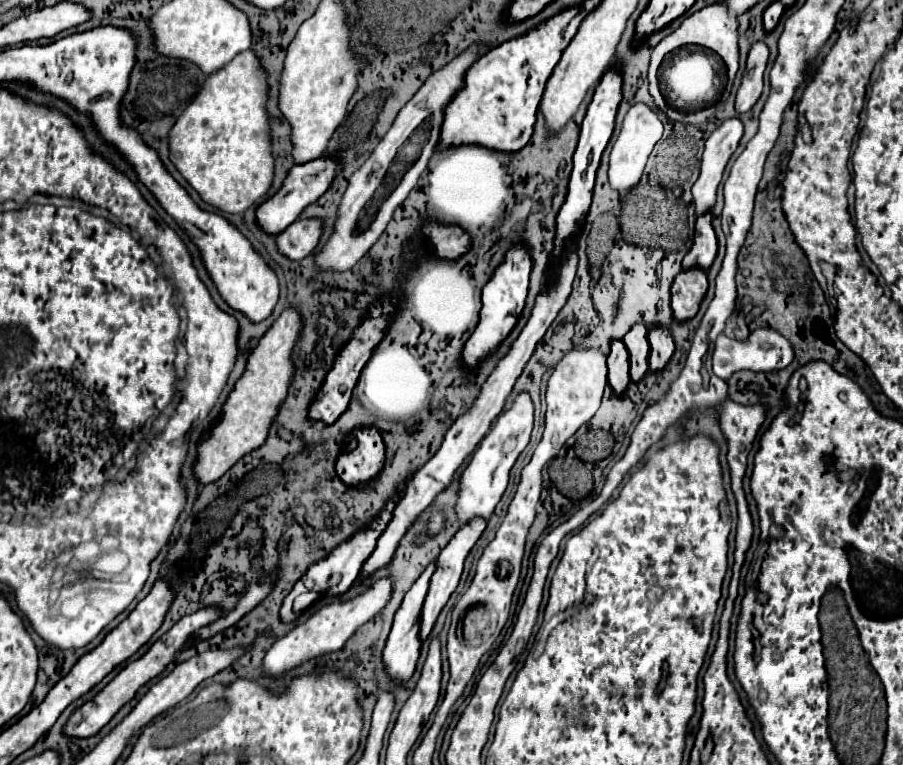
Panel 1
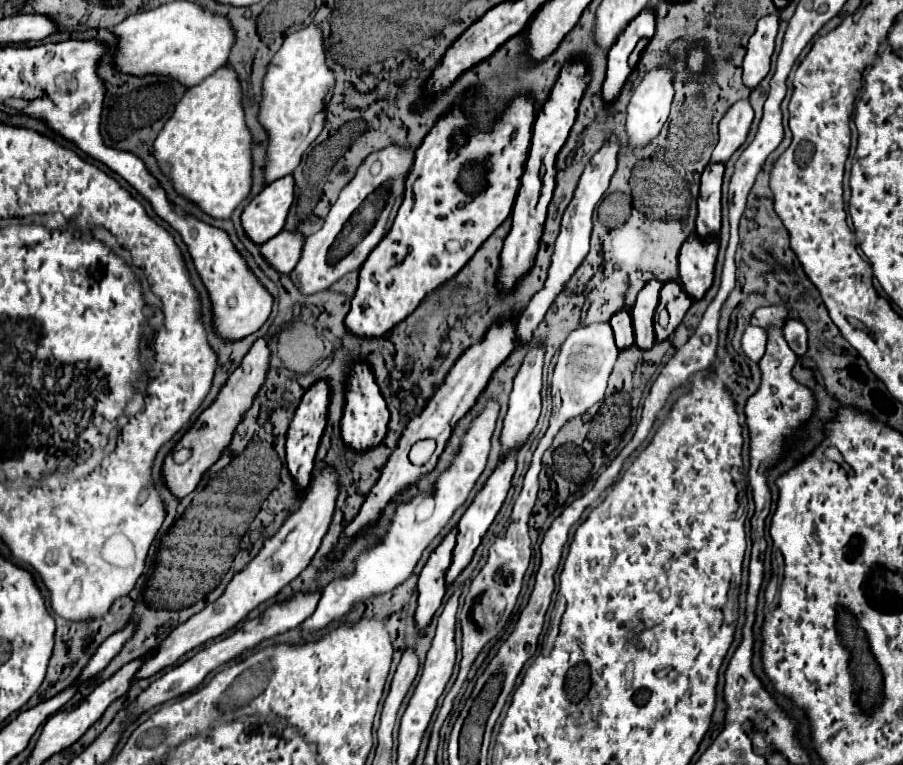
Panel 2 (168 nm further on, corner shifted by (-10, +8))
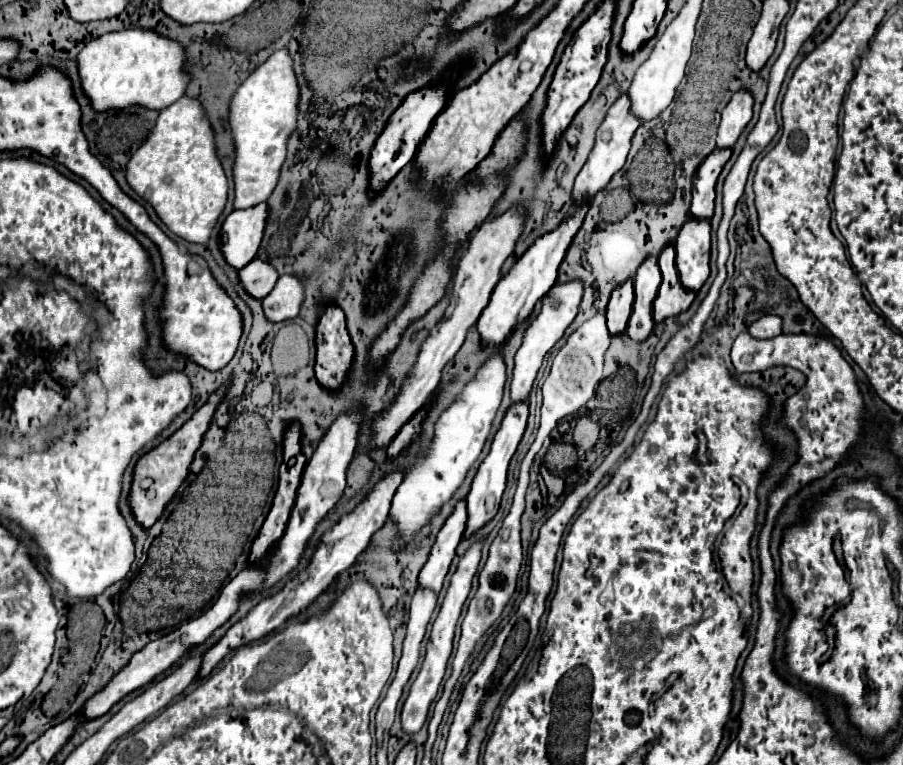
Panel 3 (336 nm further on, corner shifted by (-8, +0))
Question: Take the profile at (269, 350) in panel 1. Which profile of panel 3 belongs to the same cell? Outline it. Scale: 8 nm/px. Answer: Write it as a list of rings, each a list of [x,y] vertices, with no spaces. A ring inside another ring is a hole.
[[[222,390],[214,392],[210,396],[210,400],[202,408],[198,408],[194,412],[194,416],[180,430],[176,430],[170,438],[166,438],[154,450],[150,450],[144,456],[140,456],[140,460],[136,462],[134,478],[132,478],[132,488],[130,488],[130,494],[128,494],[128,504],[130,504],[130,510],[134,514],[134,518],[136,518],[136,522],[142,528],[148,530],[158,520],[158,516],[162,514],[162,510],[170,502],[170,498],[176,494],[176,490],[184,482],[184,478],[188,474],[188,466],[190,466],[190,462],[194,458],[194,452],[200,448],[202,436],[208,430],[212,414],[214,414],[216,406],[220,404],[222,396],[224,396]]]

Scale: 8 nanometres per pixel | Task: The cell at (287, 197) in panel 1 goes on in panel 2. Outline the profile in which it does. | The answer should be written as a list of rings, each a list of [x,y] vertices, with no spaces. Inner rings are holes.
[[[288,174],[268,184],[242,212],[242,226],[250,240],[264,244],[282,232],[294,202],[294,176]]]

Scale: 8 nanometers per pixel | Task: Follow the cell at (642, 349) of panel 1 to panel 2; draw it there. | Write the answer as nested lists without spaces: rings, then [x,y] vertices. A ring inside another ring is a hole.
[[[652,280],[648,282],[642,292],[636,298],[636,304],[632,306],[632,324],[634,324],[634,336],[636,336],[636,346],[640,350],[650,350],[656,342],[654,336],[654,312],[658,306],[658,294],[660,294],[662,284]]]

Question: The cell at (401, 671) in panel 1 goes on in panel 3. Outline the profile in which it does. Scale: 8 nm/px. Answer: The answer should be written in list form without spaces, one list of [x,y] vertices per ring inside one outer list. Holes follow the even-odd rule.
[[[460,500],[454,506],[454,512],[446,518],[446,524],[442,526],[442,530],[436,536],[436,542],[432,546],[430,558],[424,564],[418,584],[422,588],[430,588],[434,592],[440,592],[442,588],[442,580],[450,568],[450,562],[454,558],[454,550],[462,540],[462,534],[466,530],[466,520],[468,520],[468,512],[466,512],[466,502]]]

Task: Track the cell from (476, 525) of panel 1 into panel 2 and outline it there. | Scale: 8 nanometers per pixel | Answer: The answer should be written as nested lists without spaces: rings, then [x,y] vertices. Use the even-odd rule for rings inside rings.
[[[506,456],[506,458],[500,458],[494,474],[486,480],[484,488],[476,494],[476,498],[472,500],[472,504],[468,506],[468,510],[464,512],[464,516],[460,518],[458,522],[458,542],[456,542],[456,548],[454,548],[454,556],[452,556],[452,564],[446,572],[446,586],[452,586],[454,580],[460,576],[460,572],[470,564],[472,556],[474,556],[474,550],[480,546],[480,540],[482,536],[486,534],[486,530],[490,528],[490,524],[494,522],[504,498],[506,498],[506,492],[510,488],[510,480],[512,480],[512,474],[516,470],[516,456]]]

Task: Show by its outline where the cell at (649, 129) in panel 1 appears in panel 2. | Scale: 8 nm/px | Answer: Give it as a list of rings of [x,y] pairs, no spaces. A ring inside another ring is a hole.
[[[658,66],[650,70],[644,80],[638,84],[638,88],[632,94],[632,100],[628,104],[628,120],[626,120],[626,136],[628,136],[628,148],[646,148],[654,138],[658,138],[662,126],[666,124],[670,116],[670,104],[672,104],[674,88],[672,88],[672,72],[664,66]]]

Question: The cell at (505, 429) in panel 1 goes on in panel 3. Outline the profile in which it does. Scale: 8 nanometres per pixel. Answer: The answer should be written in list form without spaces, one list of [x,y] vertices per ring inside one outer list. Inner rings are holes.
[[[568,280],[568,282],[554,284],[554,288],[550,288],[550,292],[546,292],[546,296],[542,298],[542,308],[540,308],[538,316],[534,316],[530,320],[526,334],[524,334],[524,342],[522,342],[520,350],[516,352],[516,366],[514,366],[514,376],[512,376],[512,402],[520,402],[520,400],[528,398],[532,382],[536,378],[536,372],[538,372],[546,352],[562,338],[564,330],[576,318],[582,294],[584,294],[584,282]]]

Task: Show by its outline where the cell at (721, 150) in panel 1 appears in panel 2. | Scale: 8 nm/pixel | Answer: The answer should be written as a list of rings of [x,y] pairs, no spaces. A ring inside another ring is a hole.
[[[748,100],[736,102],[720,120],[720,140],[712,152],[712,164],[726,164],[730,156],[746,142],[754,110]]]

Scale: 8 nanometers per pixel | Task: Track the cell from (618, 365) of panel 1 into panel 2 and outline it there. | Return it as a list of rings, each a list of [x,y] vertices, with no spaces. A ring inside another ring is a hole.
[[[620,310],[616,312],[616,316],[612,316],[610,326],[614,330],[616,336],[616,346],[620,350],[626,350],[630,346],[634,346],[634,328],[632,328],[632,318],[630,318],[630,310]]]

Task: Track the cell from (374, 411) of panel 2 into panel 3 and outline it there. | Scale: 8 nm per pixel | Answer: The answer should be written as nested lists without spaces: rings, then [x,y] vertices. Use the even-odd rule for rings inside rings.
[[[326,302],[316,324],[316,378],[324,388],[338,390],[350,372],[354,348],[346,330],[344,312],[336,302]]]

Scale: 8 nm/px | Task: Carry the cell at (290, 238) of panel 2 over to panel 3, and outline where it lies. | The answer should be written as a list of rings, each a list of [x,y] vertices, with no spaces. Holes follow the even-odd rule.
[[[254,258],[250,264],[246,264],[244,268],[238,270],[238,278],[240,278],[240,284],[244,286],[246,294],[254,296],[256,300],[262,300],[274,288],[278,274],[270,264]]]

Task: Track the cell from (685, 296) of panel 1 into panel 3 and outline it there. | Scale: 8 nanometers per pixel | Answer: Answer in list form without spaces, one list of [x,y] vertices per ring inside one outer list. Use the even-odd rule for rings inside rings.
[[[690,216],[680,228],[674,248],[680,282],[692,292],[700,290],[710,276],[710,222]]]

